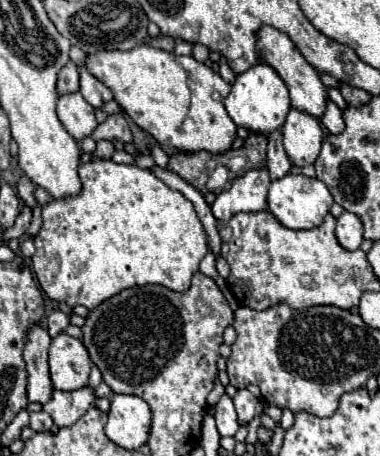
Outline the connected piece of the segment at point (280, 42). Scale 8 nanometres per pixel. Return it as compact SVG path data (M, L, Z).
M263 27L259 29L259 41L257 41L257 47L263 55L263 61L267 65L271 65L279 75L281 79L285 81L289 93L291 93L291 105L307 115L313 115L317 119L323 117L325 113L325 107L327 107L327 87L321 83L319 79L319 73L305 61L305 57L299 53L299 49L295 47L295 43L281 31L273 29L273 27Z

